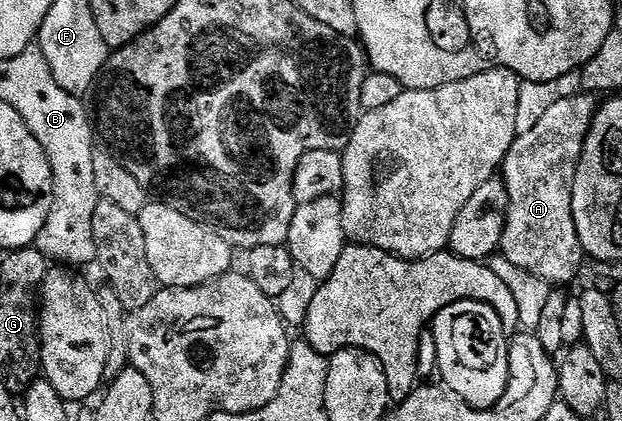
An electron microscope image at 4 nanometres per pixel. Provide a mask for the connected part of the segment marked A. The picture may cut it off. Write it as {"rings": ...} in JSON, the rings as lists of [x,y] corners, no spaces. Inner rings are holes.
{"rings":[[[583,92],[576,96],[568,96],[568,100],[559,100],[557,104],[552,104],[552,108],[548,108],[548,113],[537,122],[536,128],[531,128],[529,132],[519,134],[515,138],[512,148],[508,152],[508,156],[502,162],[500,177],[508,188],[508,216],[504,224],[504,236],[502,237],[502,245],[500,247],[501,257],[507,258],[512,264],[516,264],[518,268],[524,268],[524,272],[532,272],[532,276],[540,276],[540,280],[551,284],[566,284],[562,282],[572,281],[577,276],[578,269],[582,266],[582,258],[584,259],[580,236],[576,232],[576,220],[572,216],[572,188],[576,180],[578,165],[582,159],[582,149],[586,143],[588,132],[592,128],[594,113],[598,111],[599,105],[599,99],[589,92]]]}

